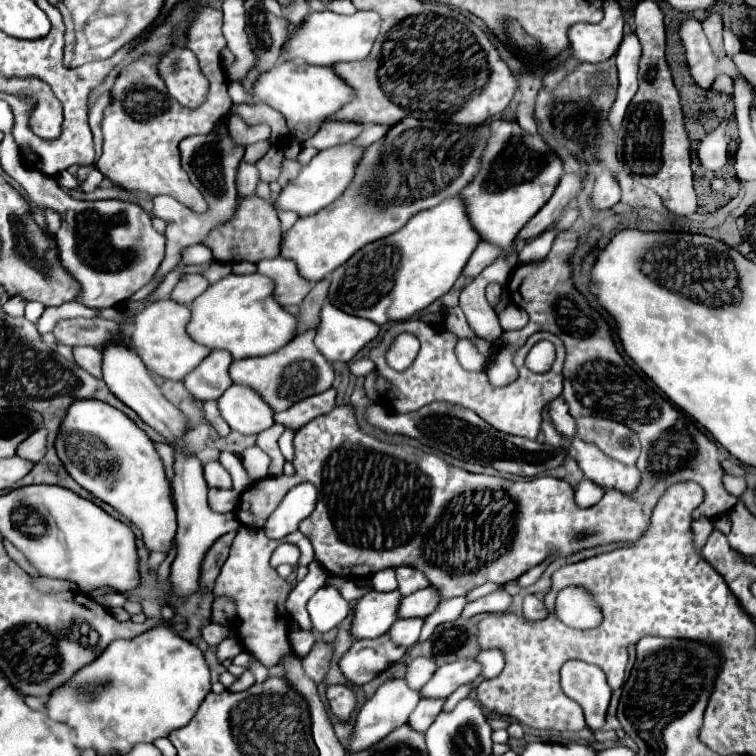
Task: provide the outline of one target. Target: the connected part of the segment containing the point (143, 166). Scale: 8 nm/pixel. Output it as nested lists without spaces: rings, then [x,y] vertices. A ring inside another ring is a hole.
[[[205,8],[199,12],[197,22],[191,26],[187,36],[187,48],[191,48],[201,64],[203,74],[211,82],[209,96],[201,108],[183,108],[173,100],[157,74],[157,58],[145,56],[139,62],[133,62],[117,78],[113,86],[113,100],[105,110],[103,118],[103,156],[99,158],[97,168],[117,186],[127,190],[143,190],[151,196],[171,196],[195,212],[205,212],[207,204],[199,190],[191,184],[187,172],[181,168],[179,142],[187,136],[209,134],[213,128],[225,120],[233,102],[227,94],[227,80],[221,68],[221,50],[227,46],[221,32],[223,12],[215,8]]]

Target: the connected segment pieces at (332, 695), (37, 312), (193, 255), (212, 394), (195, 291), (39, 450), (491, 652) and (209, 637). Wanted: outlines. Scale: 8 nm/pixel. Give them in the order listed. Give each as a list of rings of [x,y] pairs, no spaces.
[[[329,686],[327,688],[327,698],[329,698],[329,704],[331,704],[331,712],[339,720],[347,722],[349,716],[351,716],[351,712],[357,706],[355,692],[351,688],[347,688],[347,686]]]
[[[27,302],[27,306],[25,306],[25,318],[29,322],[37,322],[39,316],[43,314],[43,310],[45,310],[45,306],[41,306],[37,302]]]
[[[203,244],[191,246],[191,248],[185,250],[183,254],[185,254],[185,256],[181,258],[181,262],[185,262],[185,264],[203,264],[203,262],[209,262],[209,260],[213,258],[211,250],[209,250],[207,246],[203,246]]]
[[[213,350],[189,376],[185,376],[185,388],[201,402],[217,400],[233,384],[229,376],[231,362],[231,352]]]
[[[187,274],[177,282],[177,286],[171,292],[171,298],[181,304],[191,304],[207,288],[209,288],[207,278],[203,278],[201,274]]]
[[[39,428],[39,430],[33,432],[25,442],[19,444],[17,456],[39,462],[41,456],[45,456],[45,440],[47,440],[47,432],[45,432],[45,428]]]
[[[499,648],[481,650],[477,660],[483,664],[483,672],[481,672],[483,678],[495,678],[505,666],[505,656],[503,656],[503,652]]]
[[[207,624],[203,628],[203,640],[209,644],[209,646],[217,646],[219,642],[223,642],[229,634],[229,626],[223,626],[223,624]]]

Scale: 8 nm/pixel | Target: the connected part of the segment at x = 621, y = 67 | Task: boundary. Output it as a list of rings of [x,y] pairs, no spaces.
[[[629,34],[623,38],[619,52],[617,52],[617,70],[619,70],[619,86],[617,86],[617,98],[613,102],[613,108],[609,110],[609,124],[615,130],[627,110],[627,104],[637,92],[637,70],[639,70],[639,58],[641,58],[641,44],[635,34]]]

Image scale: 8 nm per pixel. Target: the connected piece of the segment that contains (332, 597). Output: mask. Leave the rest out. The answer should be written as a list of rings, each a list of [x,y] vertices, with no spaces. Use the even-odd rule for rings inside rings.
[[[325,584],[311,596],[307,610],[313,622],[313,630],[329,632],[347,618],[351,606],[335,586]]]

